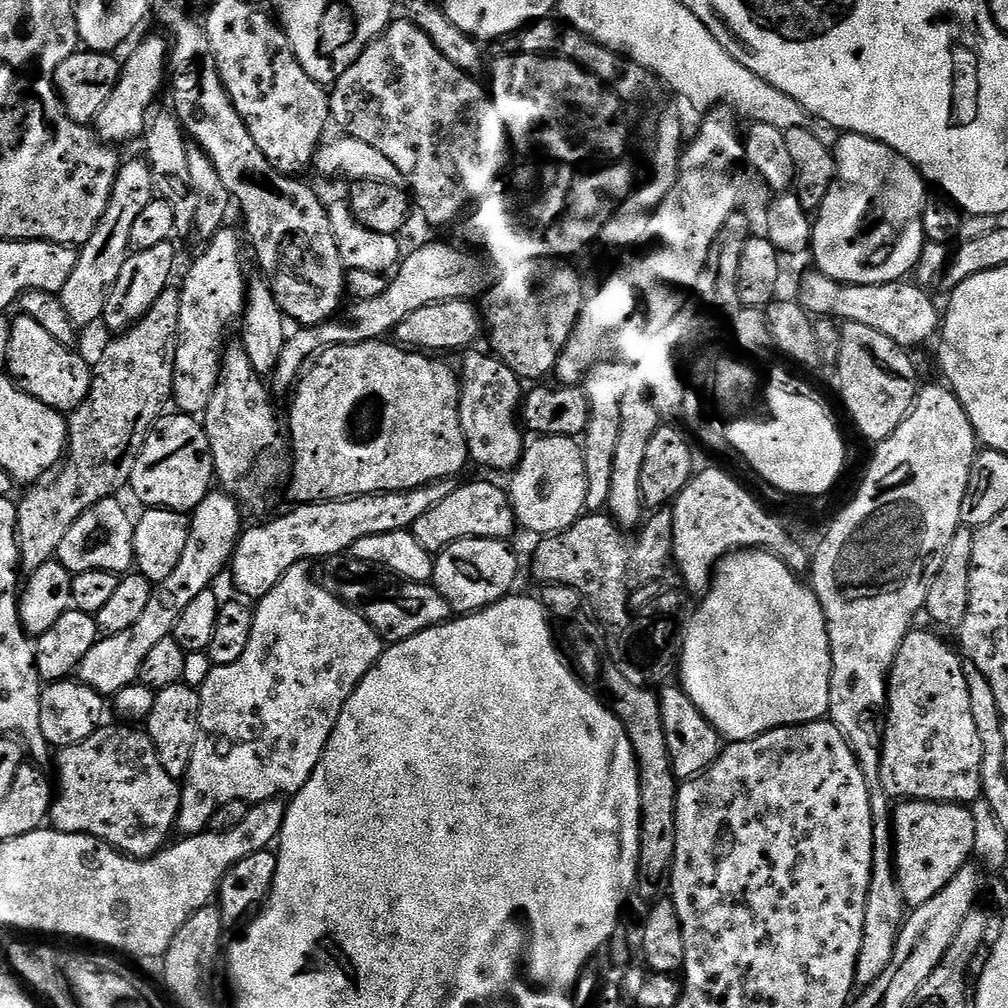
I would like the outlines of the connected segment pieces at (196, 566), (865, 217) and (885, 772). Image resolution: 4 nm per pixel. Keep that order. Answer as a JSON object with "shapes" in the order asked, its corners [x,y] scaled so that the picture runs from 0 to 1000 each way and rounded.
{"shapes":[[[[211,486],[189,509],[187,525],[187,541],[177,556],[177,562],[169,568],[169,573],[153,580],[149,589],[149,598],[144,607],[129,621],[129,625],[121,625],[117,629],[100,630],[95,636],[93,645],[85,649],[79,658],[77,674],[101,688],[112,692],[125,682],[136,678],[141,665],[141,657],[149,650],[151,642],[161,633],[172,630],[177,621],[177,613],[185,606],[185,601],[200,585],[210,583],[218,570],[230,559],[230,549],[234,547],[234,538],[241,527],[240,504],[237,497],[225,487]]],[[[839,131],[834,134],[833,140],[829,142],[827,148],[829,156],[829,180],[825,186],[821,188],[819,196],[815,200],[815,204],[812,207],[808,214],[806,224],[806,244],[804,254],[810,257],[809,265],[813,269],[817,270],[823,276],[827,276],[836,282],[888,282],[896,279],[897,274],[908,267],[911,256],[915,252],[919,241],[917,229],[915,228],[915,208],[919,201],[919,193],[917,194],[917,187],[919,188],[919,180],[907,164],[901,159],[896,159],[888,149],[883,145],[879,145],[875,141],[871,141],[862,135],[856,135],[850,131]]],[[[906,625],[899,629],[895,641],[891,641],[891,649],[885,658],[885,668],[881,671],[881,697],[879,699],[879,717],[877,719],[877,739],[875,740],[875,760],[873,761],[873,779],[875,784],[886,795],[926,794],[932,798],[967,799],[967,794],[973,793],[974,772],[974,735],[970,732],[970,723],[966,717],[966,708],[962,705],[962,681],[956,668],[957,656],[947,642],[943,643],[933,631],[925,627]]]]}

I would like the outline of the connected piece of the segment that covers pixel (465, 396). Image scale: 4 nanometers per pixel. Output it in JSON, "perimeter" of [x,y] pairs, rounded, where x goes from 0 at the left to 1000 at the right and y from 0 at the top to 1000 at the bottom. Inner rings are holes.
{"perimeter":[[[461,348],[460,358],[454,361],[458,431],[464,439],[464,451],[469,461],[477,460],[480,464],[504,470],[515,462],[522,443],[522,429],[514,420],[518,378],[495,353],[472,348]]]}

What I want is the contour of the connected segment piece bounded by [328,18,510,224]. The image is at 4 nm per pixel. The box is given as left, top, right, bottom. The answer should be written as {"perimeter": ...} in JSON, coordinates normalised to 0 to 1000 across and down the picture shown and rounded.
{"perimeter":[[[393,18],[375,39],[367,42],[367,46],[363,46],[363,50],[359,50],[359,54],[351,62],[351,65],[347,65],[347,69],[343,69],[343,73],[339,73],[339,77],[335,77],[327,87],[325,100],[329,110],[328,118],[331,120],[332,126],[334,123],[335,126],[341,127],[337,128],[340,134],[349,135],[355,141],[363,141],[366,145],[371,145],[371,149],[383,153],[383,157],[387,157],[387,161],[391,161],[391,165],[395,165],[395,169],[401,174],[401,182],[407,188],[407,194],[412,205],[414,202],[418,212],[429,222],[444,222],[447,218],[452,217],[455,219],[465,204],[471,203],[472,199],[493,186],[492,178],[499,173],[500,166],[504,163],[504,151],[506,152],[504,130],[498,117],[494,114],[485,88],[481,84],[479,87],[472,79],[475,78],[454,69],[454,65],[449,65],[438,54],[435,54],[435,46],[431,46],[431,42],[427,42],[427,38],[423,38],[423,34],[414,24],[410,24],[404,18],[398,18],[398,20]]]}

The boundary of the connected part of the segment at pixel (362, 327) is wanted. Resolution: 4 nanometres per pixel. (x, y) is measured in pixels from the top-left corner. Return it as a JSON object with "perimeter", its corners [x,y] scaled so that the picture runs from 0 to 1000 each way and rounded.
{"perimeter":[[[421,242],[398,257],[383,288],[379,288],[375,296],[352,299],[345,310],[345,317],[330,315],[324,321],[295,324],[295,329],[291,328],[280,343],[272,370],[275,383],[289,386],[307,358],[331,341],[354,341],[384,334],[399,319],[399,315],[407,315],[411,308],[419,308],[419,304],[424,302],[479,295],[490,281],[490,270],[472,255],[475,253],[471,249],[455,245],[451,246],[448,242]]]}

